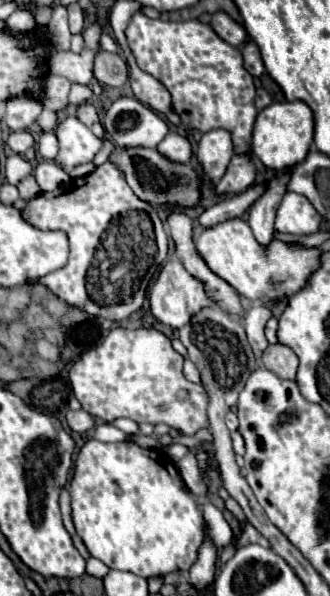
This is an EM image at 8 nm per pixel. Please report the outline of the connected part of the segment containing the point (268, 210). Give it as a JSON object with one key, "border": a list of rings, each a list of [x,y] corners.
{"border":[[[276,176],[266,194],[254,202],[254,208],[250,208],[250,228],[256,236],[256,240],[266,248],[272,244],[274,236],[276,236],[276,228],[274,228],[274,220],[276,220],[276,208],[284,196],[284,188],[286,188],[286,180],[288,176]]]}

